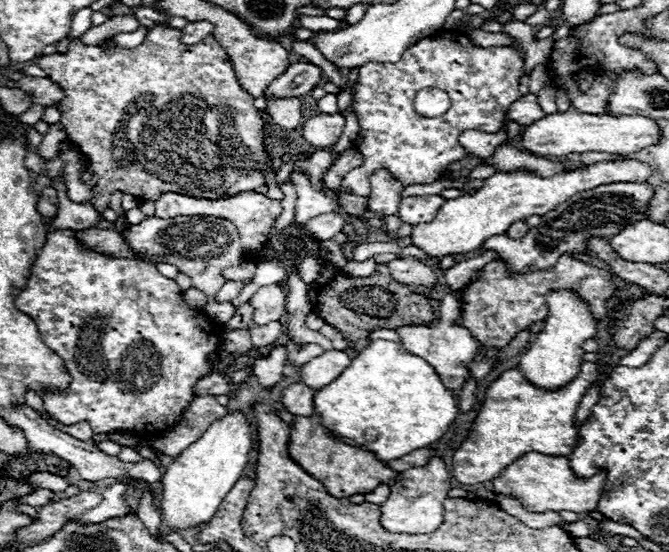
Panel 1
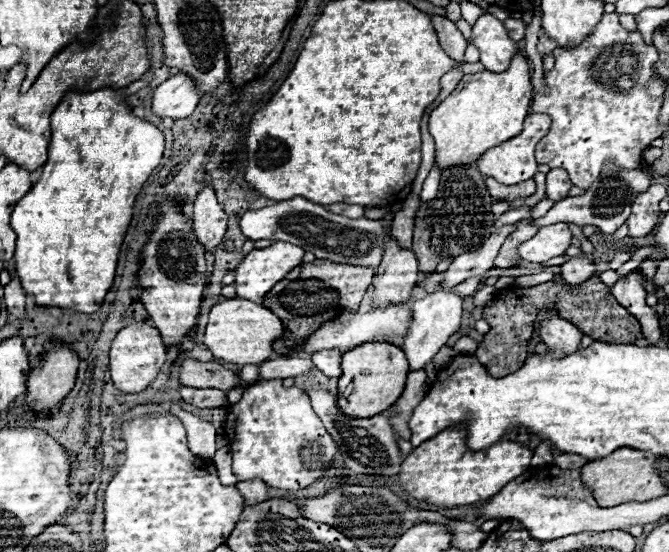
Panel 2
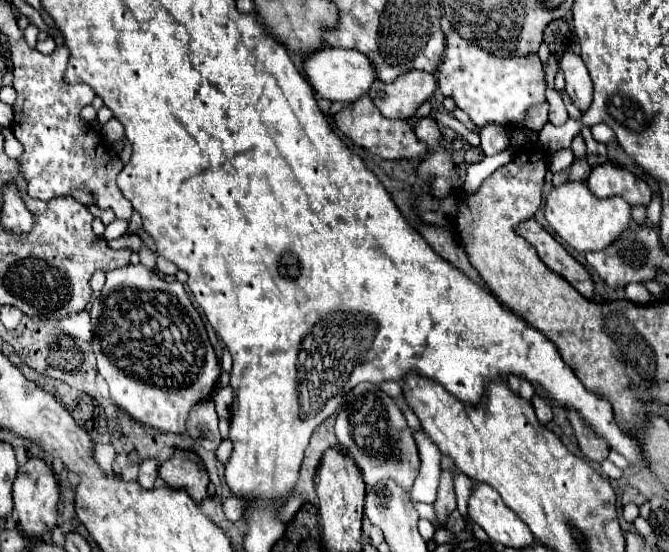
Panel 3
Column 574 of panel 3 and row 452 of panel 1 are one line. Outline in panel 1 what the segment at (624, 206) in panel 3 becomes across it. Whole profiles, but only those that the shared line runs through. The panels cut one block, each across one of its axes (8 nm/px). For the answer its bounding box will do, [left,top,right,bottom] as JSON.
[162,410,252,532]

